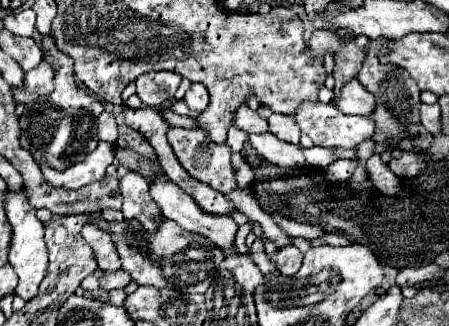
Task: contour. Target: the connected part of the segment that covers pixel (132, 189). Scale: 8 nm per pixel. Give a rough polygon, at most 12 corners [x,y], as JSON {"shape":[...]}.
{"shape":[[136,173],[120,179],[124,219],[154,231],[160,209]]}

